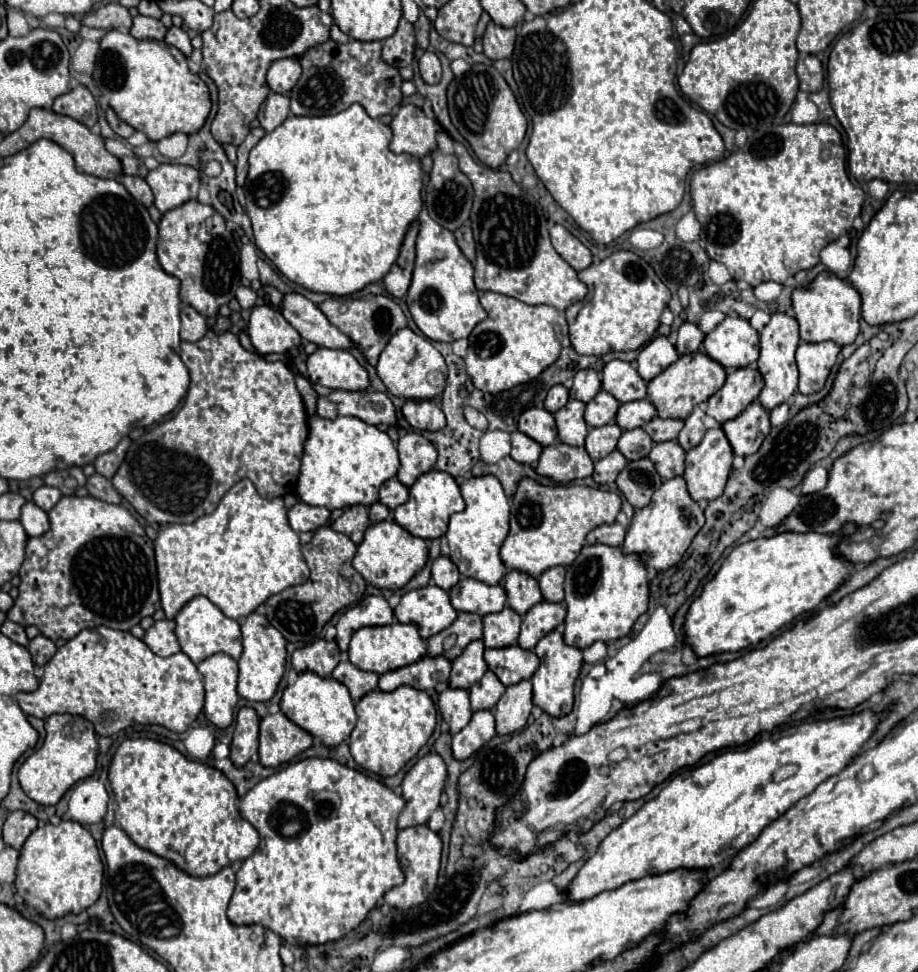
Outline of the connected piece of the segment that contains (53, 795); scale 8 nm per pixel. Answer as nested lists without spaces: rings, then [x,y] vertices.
[[[53,714],[45,720],[45,742],[19,768],[23,792],[37,804],[57,804],[61,796],[79,780],[89,778],[97,764],[97,736],[93,724],[83,716]]]

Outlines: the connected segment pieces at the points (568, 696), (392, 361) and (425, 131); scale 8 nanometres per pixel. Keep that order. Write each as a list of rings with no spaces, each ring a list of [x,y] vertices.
[[[551,630],[537,642],[535,654],[541,658],[541,666],[531,678],[533,702],[551,716],[569,714],[573,708],[573,700],[575,700],[575,680],[583,666],[583,652],[577,646],[567,646],[559,630]]]
[[[401,328],[391,336],[389,344],[381,352],[377,374],[393,396],[405,400],[427,400],[443,392],[447,380],[447,364],[427,336],[415,334],[411,328]]]
[[[405,104],[399,108],[399,112],[393,116],[391,130],[393,130],[391,150],[395,154],[405,152],[423,158],[427,152],[433,152],[437,148],[435,122],[413,104]]]

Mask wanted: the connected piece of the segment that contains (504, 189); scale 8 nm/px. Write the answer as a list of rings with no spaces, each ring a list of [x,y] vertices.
[[[455,142],[461,172],[471,180],[475,198],[471,208],[471,228],[477,242],[475,286],[481,292],[499,292],[525,304],[547,304],[557,310],[569,308],[587,294],[577,272],[555,252],[549,240],[547,218],[539,202],[509,178],[509,172],[491,170],[477,164],[463,144]]]

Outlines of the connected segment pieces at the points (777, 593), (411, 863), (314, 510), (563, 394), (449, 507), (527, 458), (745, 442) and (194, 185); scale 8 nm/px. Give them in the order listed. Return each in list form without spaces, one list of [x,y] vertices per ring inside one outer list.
[[[817,532],[809,534],[775,534],[771,538],[759,538],[745,544],[739,544],[731,550],[731,554],[721,564],[719,572],[711,582],[703,586],[703,592],[699,598],[693,600],[685,614],[685,644],[693,648],[697,658],[721,654],[721,652],[739,652],[747,650],[761,640],[769,638],[789,622],[793,622],[799,614],[813,610],[823,598],[827,598],[837,584],[849,576],[849,570],[853,568],[849,562],[841,558],[833,558],[833,550],[837,542],[841,540],[841,534],[837,536],[821,536]]]
[[[427,824],[399,830],[397,856],[399,856],[401,868],[405,872],[405,882],[401,886],[391,888],[385,894],[385,902],[395,908],[411,908],[411,906],[425,902],[429,892],[433,892],[433,888],[437,884],[437,874],[439,874],[439,866],[441,866],[441,848],[443,848],[443,842],[441,842],[439,834],[433,832]]]
[[[297,502],[289,510],[289,524],[295,532],[315,532],[317,528],[325,526],[329,522],[331,512],[327,508],[317,508],[317,506],[307,506],[305,502]]]
[[[555,384],[545,398],[545,408],[555,414],[559,408],[567,404],[567,400],[569,400],[569,390],[563,384]]]
[[[429,470],[423,476],[417,478],[417,482],[409,488],[409,500],[395,508],[395,522],[403,528],[407,528],[413,536],[419,538],[441,538],[447,532],[449,516],[455,512],[461,512],[465,508],[465,502],[461,498],[459,486],[447,472],[441,470]]]
[[[523,432],[511,434],[511,458],[521,464],[537,464],[543,446],[537,444],[533,438],[525,436]]]
[[[755,400],[737,418],[725,422],[723,430],[735,454],[739,456],[755,454],[765,436],[771,432],[769,410],[763,408],[759,400]]]
[[[161,164],[159,168],[151,170],[145,180],[155,194],[155,206],[161,214],[197,198],[199,172],[191,166]]]

